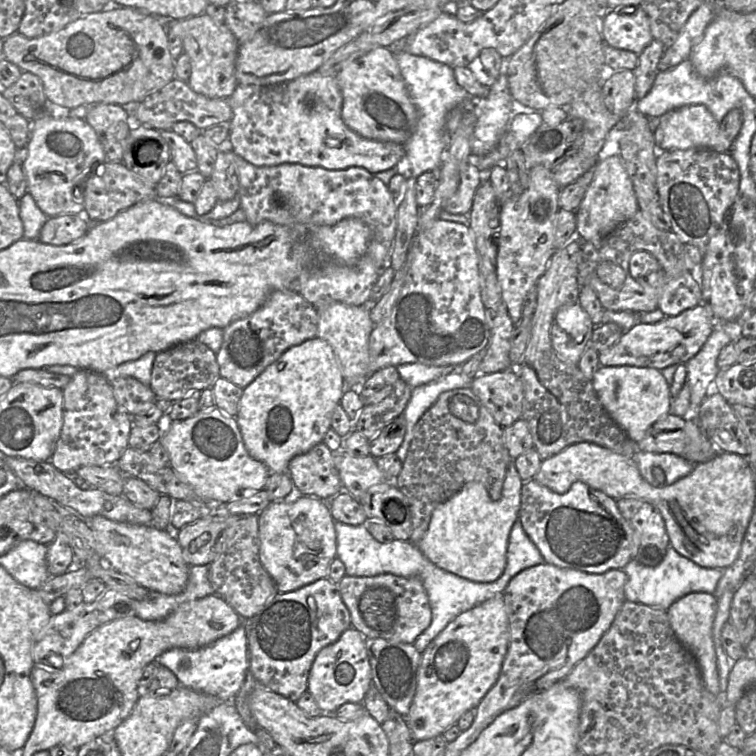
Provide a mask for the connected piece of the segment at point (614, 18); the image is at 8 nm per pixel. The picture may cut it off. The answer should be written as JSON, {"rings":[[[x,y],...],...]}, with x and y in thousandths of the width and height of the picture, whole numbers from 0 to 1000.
{"rings":[[[847,8],[807,13],[794,30],[794,41],[803,60],[840,71],[847,71],[865,52],[858,22]]]}

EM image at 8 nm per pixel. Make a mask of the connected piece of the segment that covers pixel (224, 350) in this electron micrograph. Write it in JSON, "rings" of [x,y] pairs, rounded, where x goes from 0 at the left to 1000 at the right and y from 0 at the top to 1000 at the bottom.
{"rings":[[[389,384],[360,385],[333,415],[312,423],[295,435],[295,451],[286,467],[291,499],[323,515],[378,463],[419,444],[422,411]]]}

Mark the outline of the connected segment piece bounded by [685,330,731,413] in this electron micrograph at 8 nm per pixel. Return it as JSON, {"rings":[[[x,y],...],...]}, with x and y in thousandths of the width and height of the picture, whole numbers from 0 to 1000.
{"rings":[[[944,437],[927,463],[906,480],[914,546],[922,544],[934,522],[942,516],[951,491],[948,474],[954,463],[966,454],[967,448],[959,439]]]}

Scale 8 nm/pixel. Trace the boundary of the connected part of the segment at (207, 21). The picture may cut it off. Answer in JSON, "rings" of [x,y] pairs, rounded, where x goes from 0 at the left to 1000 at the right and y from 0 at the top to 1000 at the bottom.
{"rings":[[[267,17],[242,26],[221,26],[218,34],[239,49],[242,69],[251,75],[254,97],[249,111],[254,119],[276,130],[303,130],[315,112],[312,78],[317,54],[298,30],[284,29]]]}

